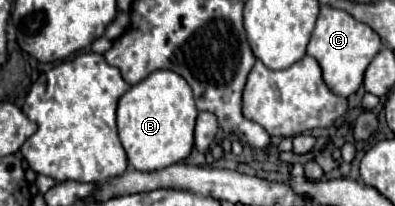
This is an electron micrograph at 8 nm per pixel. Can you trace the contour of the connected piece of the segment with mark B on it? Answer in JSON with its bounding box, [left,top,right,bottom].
[118,70,196,172]

